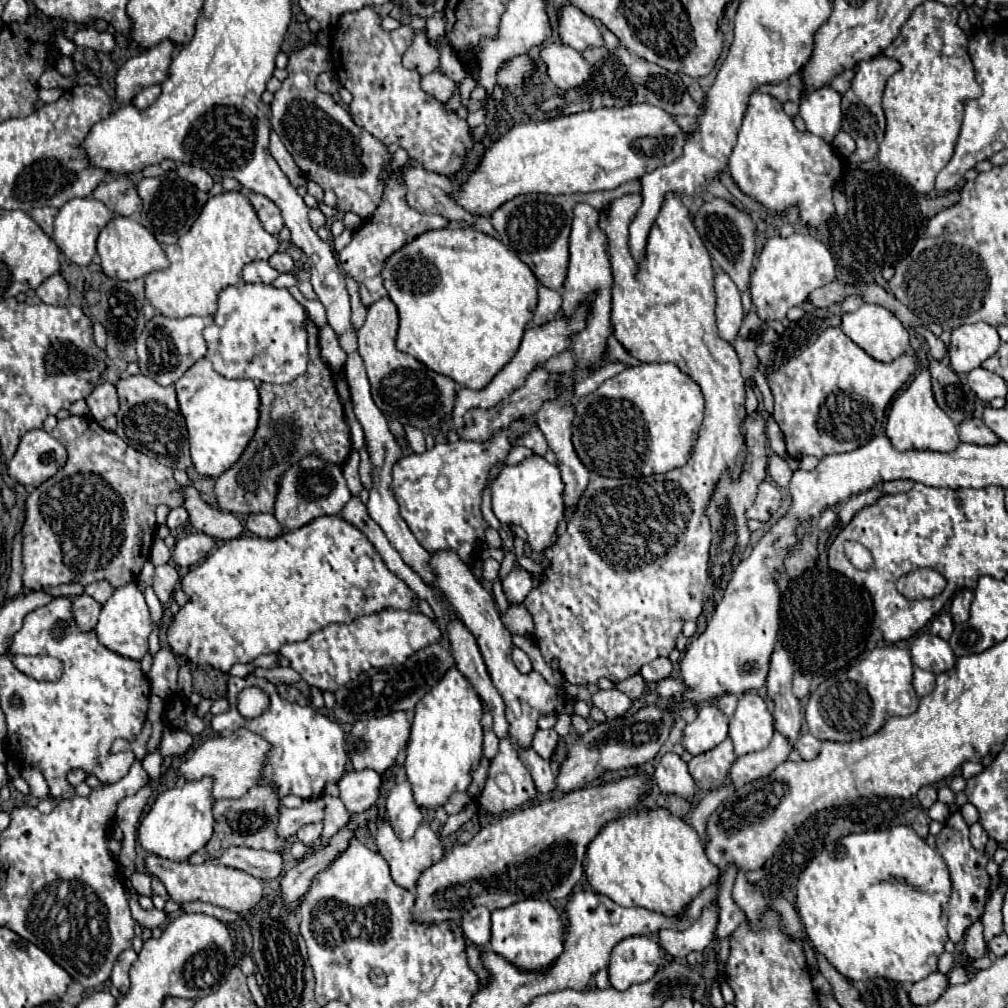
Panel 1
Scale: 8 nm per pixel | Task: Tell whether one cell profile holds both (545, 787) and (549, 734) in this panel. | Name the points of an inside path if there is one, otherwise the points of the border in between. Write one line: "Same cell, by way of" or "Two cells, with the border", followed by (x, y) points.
Two cells, with the border (531, 748), (534, 749), (534, 751), (536, 751), (536, 753), (538, 753), (538, 755), (542, 757), (542, 759), (545, 759), (547, 762), (549, 762)

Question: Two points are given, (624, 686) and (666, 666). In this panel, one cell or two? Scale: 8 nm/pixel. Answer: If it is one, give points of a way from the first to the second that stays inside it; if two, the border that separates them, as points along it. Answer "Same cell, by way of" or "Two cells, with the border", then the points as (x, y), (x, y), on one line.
Two cells, with the border (640, 674), (649, 686)

